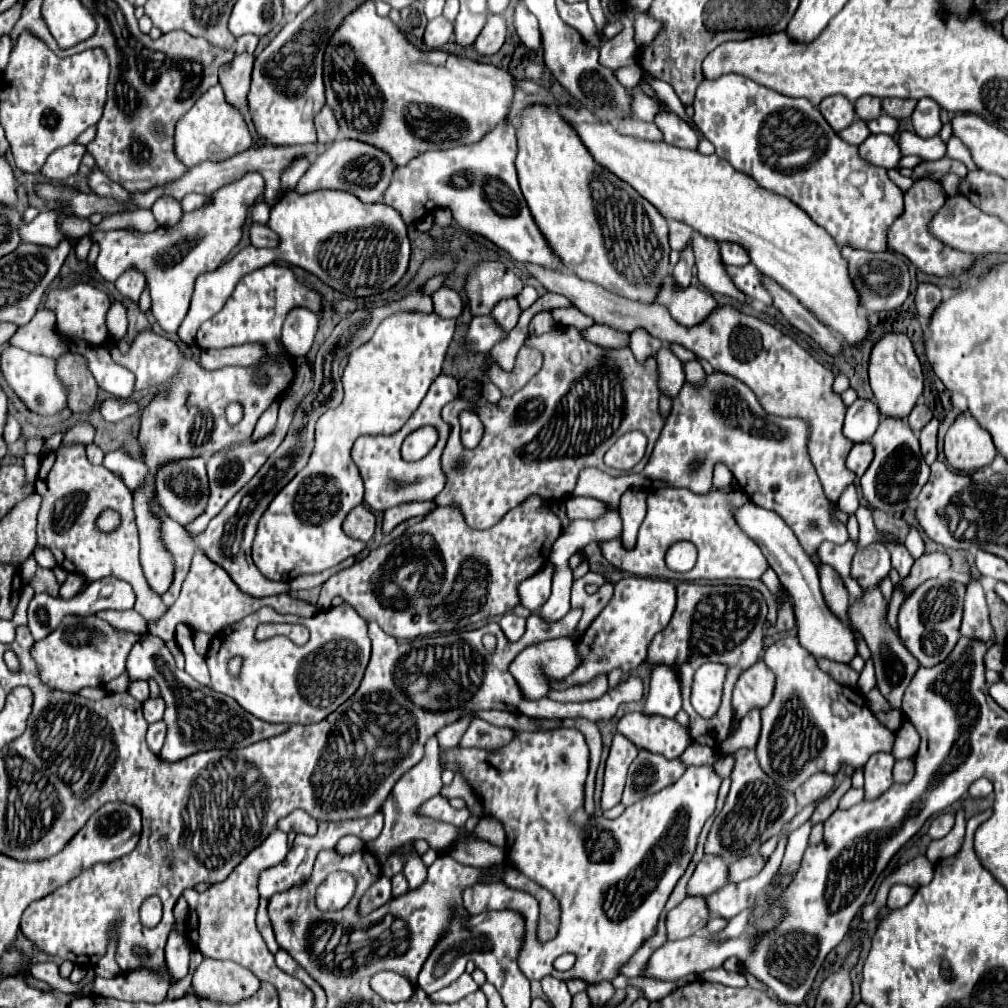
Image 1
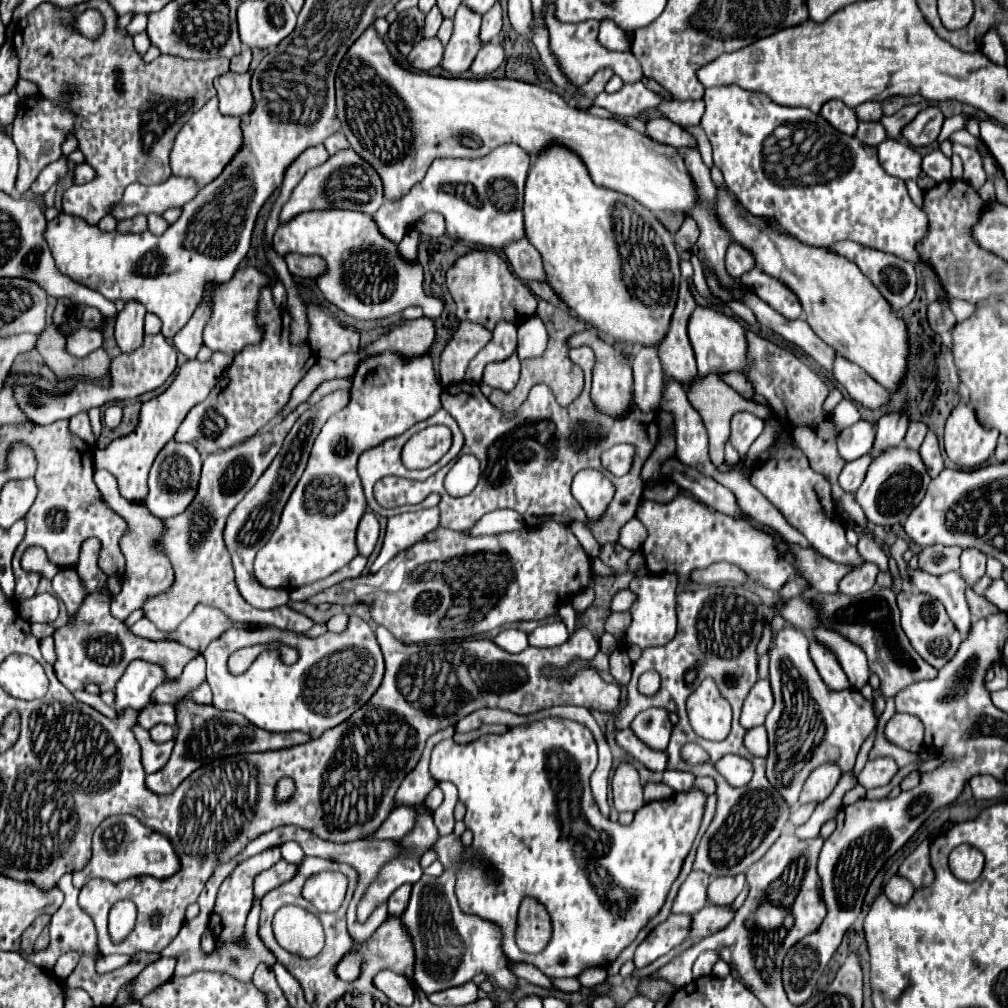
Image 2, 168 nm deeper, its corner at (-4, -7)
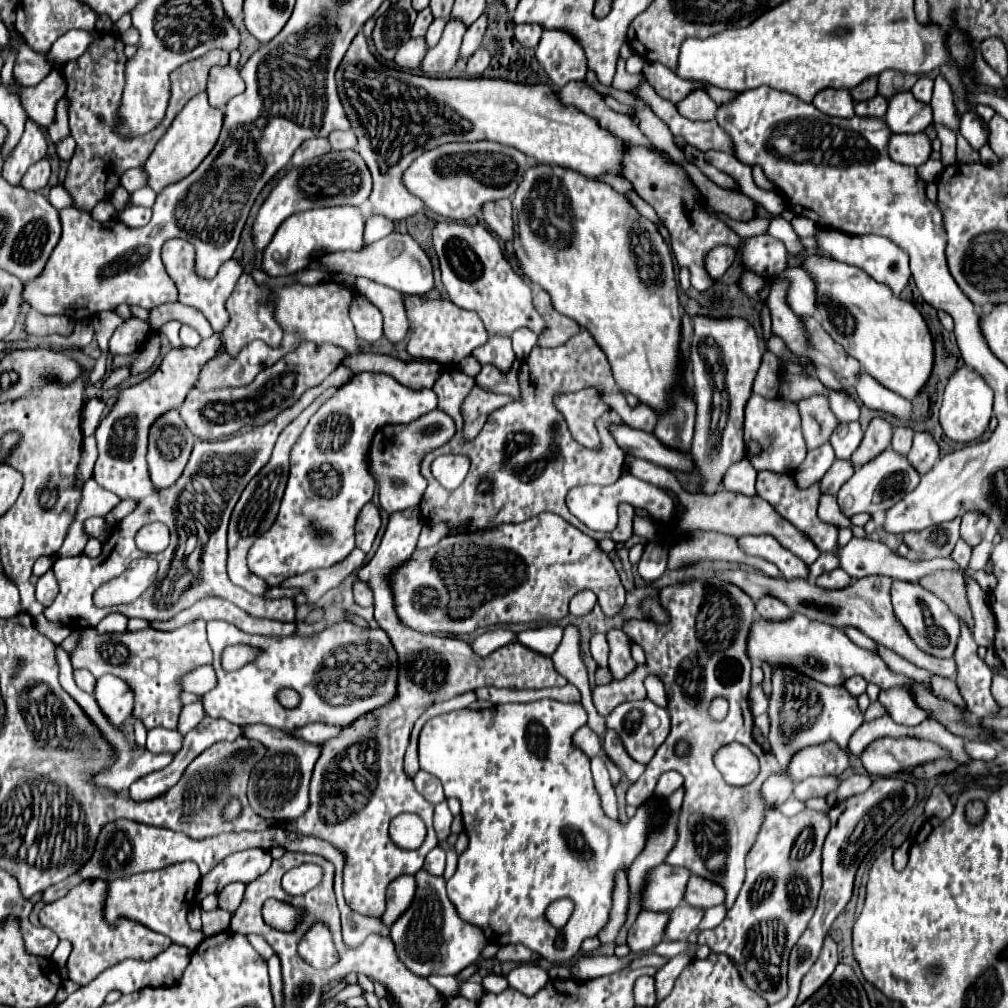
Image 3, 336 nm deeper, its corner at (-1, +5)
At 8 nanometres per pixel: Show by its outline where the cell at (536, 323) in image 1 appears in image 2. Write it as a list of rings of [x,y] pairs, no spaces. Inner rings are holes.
[[[538,316],[526,318],[526,322],[522,322],[518,326],[518,354],[520,354],[520,360],[540,356],[546,350],[546,344],[548,344],[548,332],[546,332],[544,322],[540,322]]]

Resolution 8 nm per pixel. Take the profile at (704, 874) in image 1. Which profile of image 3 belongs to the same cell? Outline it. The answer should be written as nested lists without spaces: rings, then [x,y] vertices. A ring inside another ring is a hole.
[[[669,864],[651,868],[641,890],[641,908],[651,912],[671,912],[683,902],[689,876],[689,870],[673,868]]]

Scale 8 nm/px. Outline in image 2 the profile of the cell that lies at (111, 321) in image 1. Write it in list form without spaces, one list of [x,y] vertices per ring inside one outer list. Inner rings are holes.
[[[86,328],[74,330],[74,334],[66,342],[68,352],[74,354],[74,356],[86,356],[92,350],[100,348],[102,344],[104,344],[104,332],[102,330],[92,332],[92,330],[86,330]]]

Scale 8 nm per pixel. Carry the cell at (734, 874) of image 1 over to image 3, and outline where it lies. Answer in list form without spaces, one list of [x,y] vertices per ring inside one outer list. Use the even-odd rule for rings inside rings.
[[[691,876],[687,882],[687,890],[685,890],[685,902],[693,908],[701,908],[707,910],[711,906],[723,904],[725,900],[725,892],[721,886],[705,880],[705,878],[697,878]]]

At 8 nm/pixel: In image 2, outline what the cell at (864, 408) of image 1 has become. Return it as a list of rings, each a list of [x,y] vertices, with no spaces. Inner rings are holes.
[[[858,420],[856,424],[844,428],[838,442],[840,456],[846,462],[850,462],[860,458],[862,454],[868,454],[874,446],[874,436],[876,436],[874,424],[870,424],[868,420]]]

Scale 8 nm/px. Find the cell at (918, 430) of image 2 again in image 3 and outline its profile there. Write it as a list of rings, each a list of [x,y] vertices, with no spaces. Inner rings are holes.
[[[899,426],[893,432],[893,440],[891,440],[891,448],[897,450],[899,454],[907,454],[911,448],[911,440],[913,440],[913,430],[907,426]]]

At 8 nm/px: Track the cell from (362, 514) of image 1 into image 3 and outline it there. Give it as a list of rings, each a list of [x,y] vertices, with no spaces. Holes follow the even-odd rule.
[[[367,504],[359,518],[357,518],[357,524],[355,524],[355,532],[357,532],[357,548],[363,550],[365,554],[371,550],[373,546],[373,540],[377,536],[381,528],[381,516],[379,516],[379,510],[375,504]]]

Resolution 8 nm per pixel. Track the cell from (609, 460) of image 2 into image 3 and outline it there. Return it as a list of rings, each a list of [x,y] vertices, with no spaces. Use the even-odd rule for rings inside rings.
[[[593,388],[579,390],[575,394],[555,394],[553,404],[563,414],[571,436],[589,448],[599,446],[599,434],[595,421],[607,412],[607,406],[601,402],[601,392]]]

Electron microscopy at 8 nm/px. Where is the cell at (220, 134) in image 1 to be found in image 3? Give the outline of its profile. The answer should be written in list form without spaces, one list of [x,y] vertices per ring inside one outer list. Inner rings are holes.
[[[197,94],[171,122],[171,126],[167,128],[165,136],[157,142],[155,150],[151,152],[151,156],[147,158],[147,162],[143,164],[143,170],[147,174],[147,186],[153,188],[155,192],[161,192],[167,184],[173,184],[177,180],[183,180],[187,174],[191,174],[201,162],[203,158],[211,152],[211,148],[215,146],[219,132],[223,126],[223,110],[213,108],[207,102],[207,94]]]

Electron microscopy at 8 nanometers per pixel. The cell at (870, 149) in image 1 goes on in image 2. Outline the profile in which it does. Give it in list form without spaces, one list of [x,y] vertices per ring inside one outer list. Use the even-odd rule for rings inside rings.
[[[884,140],[878,146],[878,160],[880,166],[900,180],[916,180],[920,174],[920,160],[922,156],[904,142],[898,140]]]

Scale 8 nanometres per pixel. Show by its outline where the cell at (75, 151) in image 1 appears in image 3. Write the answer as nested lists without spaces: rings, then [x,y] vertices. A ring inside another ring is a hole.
[[[43,158],[43,160],[39,160],[37,164],[33,164],[33,166],[27,170],[27,174],[25,174],[23,180],[21,180],[21,186],[23,186],[25,190],[31,190],[31,192],[41,190],[41,188],[47,186],[49,176],[51,176],[51,168],[49,168],[47,158]]]

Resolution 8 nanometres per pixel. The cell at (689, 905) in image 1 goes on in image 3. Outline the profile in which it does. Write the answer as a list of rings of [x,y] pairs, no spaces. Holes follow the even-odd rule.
[[[643,910],[629,928],[627,946],[631,948],[631,952],[643,952],[657,946],[663,940],[663,930],[667,926],[667,920],[669,916],[663,912]]]

